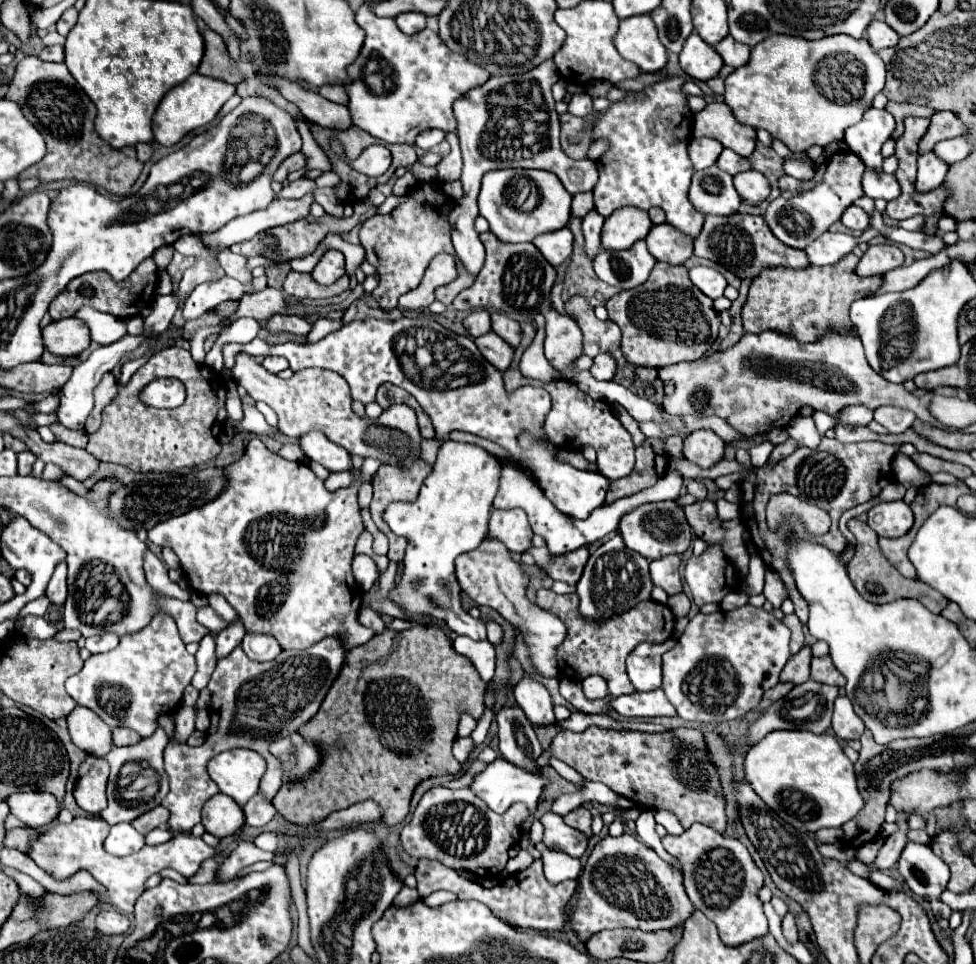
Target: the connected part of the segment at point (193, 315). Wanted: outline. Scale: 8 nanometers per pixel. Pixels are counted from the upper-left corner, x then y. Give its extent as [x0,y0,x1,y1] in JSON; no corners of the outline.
[182,277,244,321]

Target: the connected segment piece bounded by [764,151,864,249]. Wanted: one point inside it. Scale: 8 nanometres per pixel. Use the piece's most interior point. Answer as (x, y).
(797, 221)

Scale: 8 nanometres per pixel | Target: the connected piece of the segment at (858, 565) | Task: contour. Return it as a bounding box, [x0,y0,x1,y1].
[846,519,948,613]

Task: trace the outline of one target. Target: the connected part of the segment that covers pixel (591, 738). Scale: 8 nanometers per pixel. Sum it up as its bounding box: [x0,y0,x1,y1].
[536,727,726,833]

